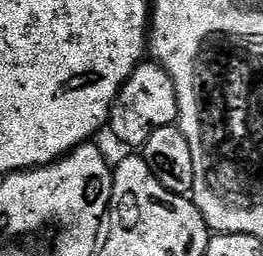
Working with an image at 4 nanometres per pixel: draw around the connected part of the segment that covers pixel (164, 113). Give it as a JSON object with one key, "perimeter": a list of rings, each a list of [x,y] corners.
{"perimeter":[[[144,60],[139,63],[139,67],[131,73],[129,80],[119,89],[119,95],[111,104],[111,116],[109,119],[109,131],[119,142],[131,146],[127,148],[141,148],[149,140],[149,136],[153,136],[153,132],[157,132],[157,128],[165,128],[173,126],[179,120],[179,93],[173,84],[173,80],[169,76],[169,72],[165,72],[165,68],[160,66],[154,60]]]}

